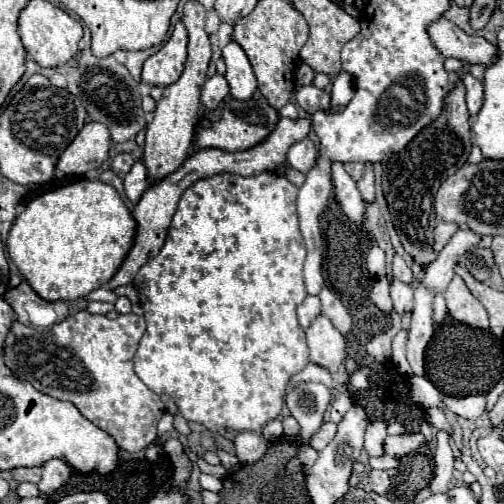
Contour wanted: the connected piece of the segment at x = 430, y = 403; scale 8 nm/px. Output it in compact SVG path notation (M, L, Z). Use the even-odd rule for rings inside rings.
M413 375L411 377L411 399L421 405L423 409L429 409L429 407L439 407L439 409L445 409L445 403L443 403L443 395L439 393L439 389L425 377L417 377Z

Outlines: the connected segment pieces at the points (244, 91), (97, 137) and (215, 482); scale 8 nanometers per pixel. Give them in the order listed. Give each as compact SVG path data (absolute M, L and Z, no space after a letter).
M231 41L225 49L223 49L223 59L227 63L227 73L225 79L229 83L229 93L233 99L251 99L253 93L257 91L257 79L253 75L251 63L247 59L247 55L243 53L243 49Z
M87 123L73 143L61 153L55 169L65 175L83 175L97 169L109 155L111 135L103 123Z
M201 475L201 487L207 489L207 491L215 491L219 493L223 489L223 481L219 477L213 477L213 475Z

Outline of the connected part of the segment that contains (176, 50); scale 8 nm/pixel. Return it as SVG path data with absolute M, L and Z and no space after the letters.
M179 21L169 37L169 41L151 55L143 65L143 81L149 85L167 87L179 79L187 59L187 31Z

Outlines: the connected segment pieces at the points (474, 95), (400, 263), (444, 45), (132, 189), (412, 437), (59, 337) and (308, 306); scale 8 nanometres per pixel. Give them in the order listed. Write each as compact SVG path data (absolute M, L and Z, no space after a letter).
M465 73L461 79L467 89L467 107L469 107L469 115L471 115L471 123L473 123L475 115L479 113L479 107L483 105L483 81L475 79L471 73Z
M395 255L393 259L393 273L397 273L397 279L401 279L403 283L411 283L411 269L401 255Z
M445 17L431 23L429 35L433 45L445 57L457 57L467 63L483 63L483 65L491 65L495 61L497 47L493 43L477 35L465 35L457 25L453 25Z
M137 161L137 163L131 167L131 171L125 175L123 183L125 183L125 193L127 193L129 201L131 201L131 203L137 203L137 201L141 199L141 195L151 187L151 183L149 183L149 173L147 173L145 163Z
M422 433L393 435L393 437L385 439L385 453L395 457L395 459L401 459L401 457L405 457L409 453L415 453L415 449L422 444Z
M79 311L55 323L51 329L43 331L15 321L5 339L5 365L19 379L31 383L37 391L73 403L85 419L107 431L121 449L143 451L157 439L157 421L165 413L161 397L153 393L133 371L133 357L143 333L145 333L145 319L135 313L109 319L105 315L91 315L87 311Z
M307 295L307 297L305 297L305 301L297 307L297 319L299 319L299 325L301 325L303 329L307 329L307 327L315 321L315 317L317 317L319 313L321 313L319 299L317 299L317 297Z

